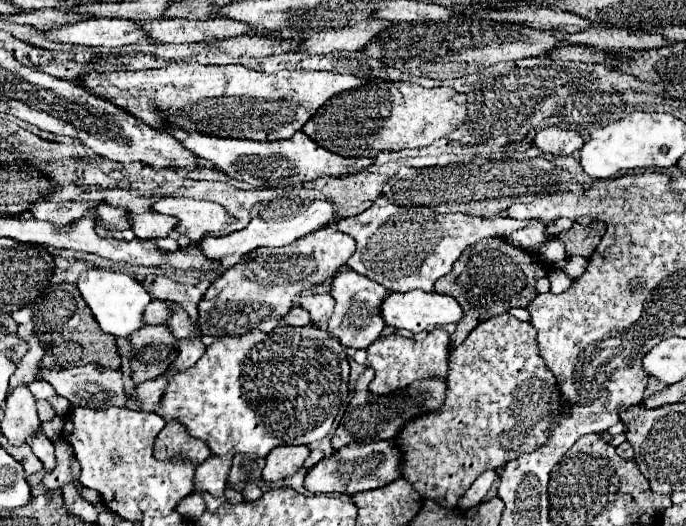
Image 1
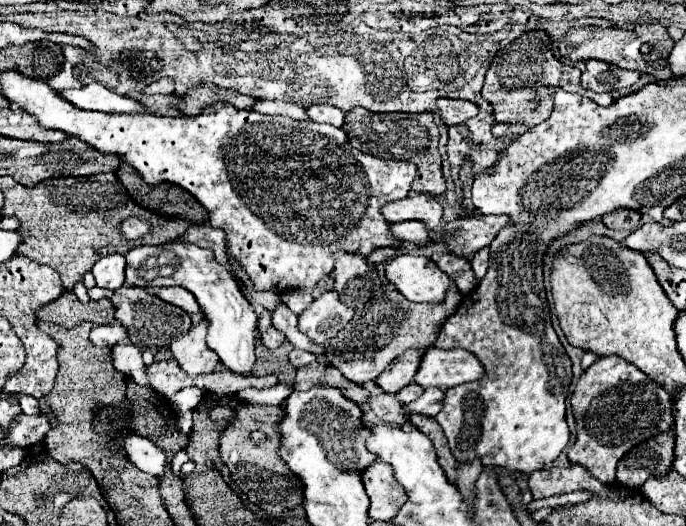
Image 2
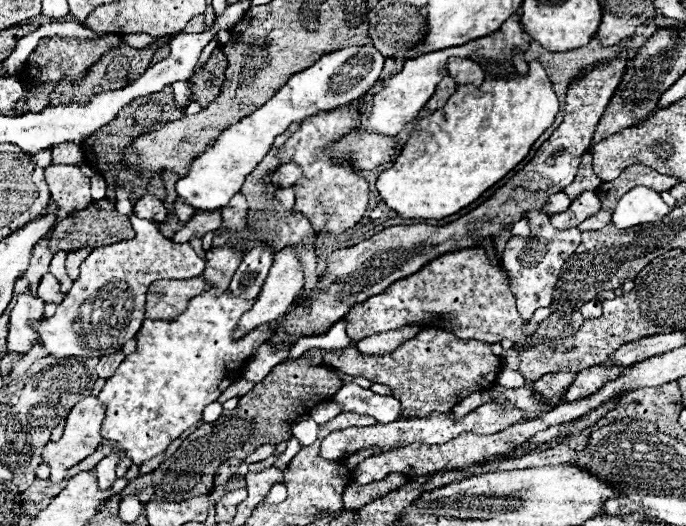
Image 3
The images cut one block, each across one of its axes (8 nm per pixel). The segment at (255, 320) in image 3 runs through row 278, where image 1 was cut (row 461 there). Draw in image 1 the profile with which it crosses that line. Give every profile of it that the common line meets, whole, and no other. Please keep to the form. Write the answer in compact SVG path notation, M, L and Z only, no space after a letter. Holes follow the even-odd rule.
M278 446L266 456L266 466L262 470L264 482L278 482L282 478L298 472L308 458L308 446Z

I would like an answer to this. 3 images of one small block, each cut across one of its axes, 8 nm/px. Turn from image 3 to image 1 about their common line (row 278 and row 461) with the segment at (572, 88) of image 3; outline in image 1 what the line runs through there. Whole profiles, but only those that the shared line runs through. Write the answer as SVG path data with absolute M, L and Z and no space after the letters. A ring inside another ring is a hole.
M382 440L374 444L348 444L326 456L316 466L312 466L304 478L304 488L312 494L356 494L364 490L382 488L396 478L400 478L402 452L398 452L392 440Z

